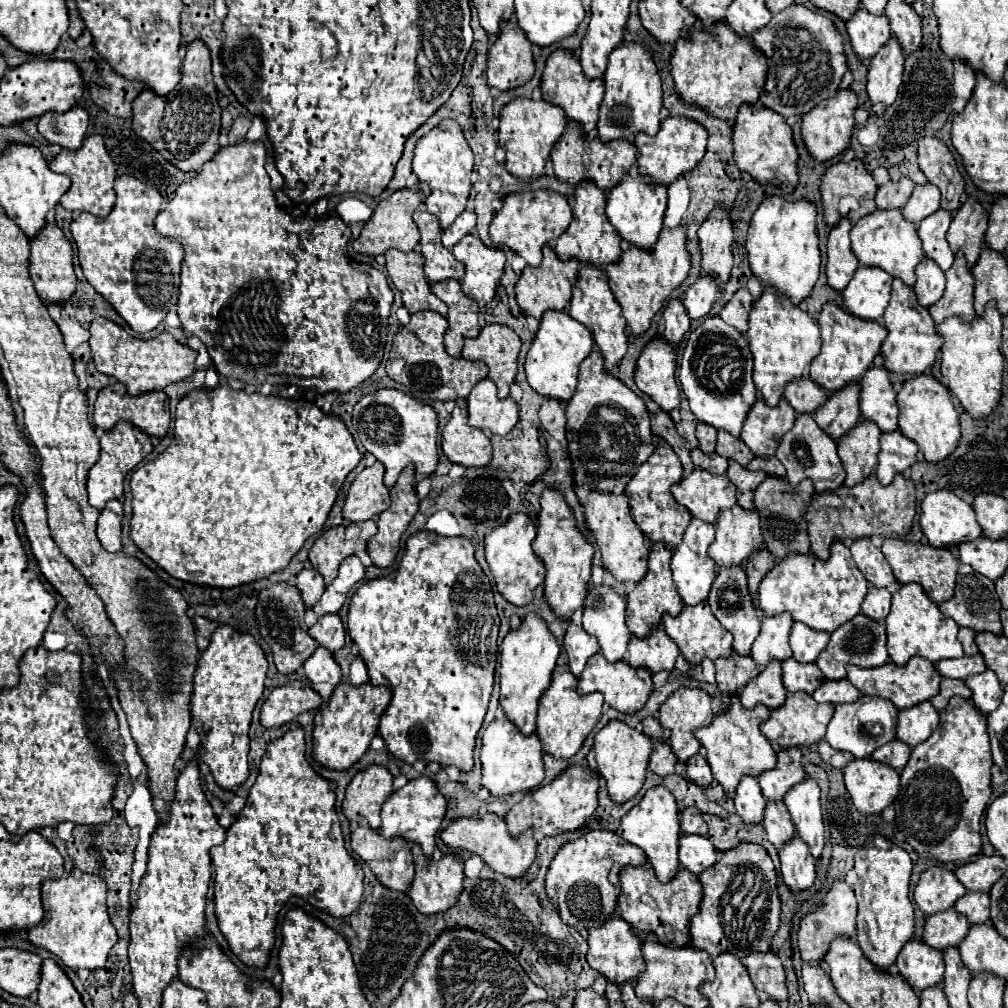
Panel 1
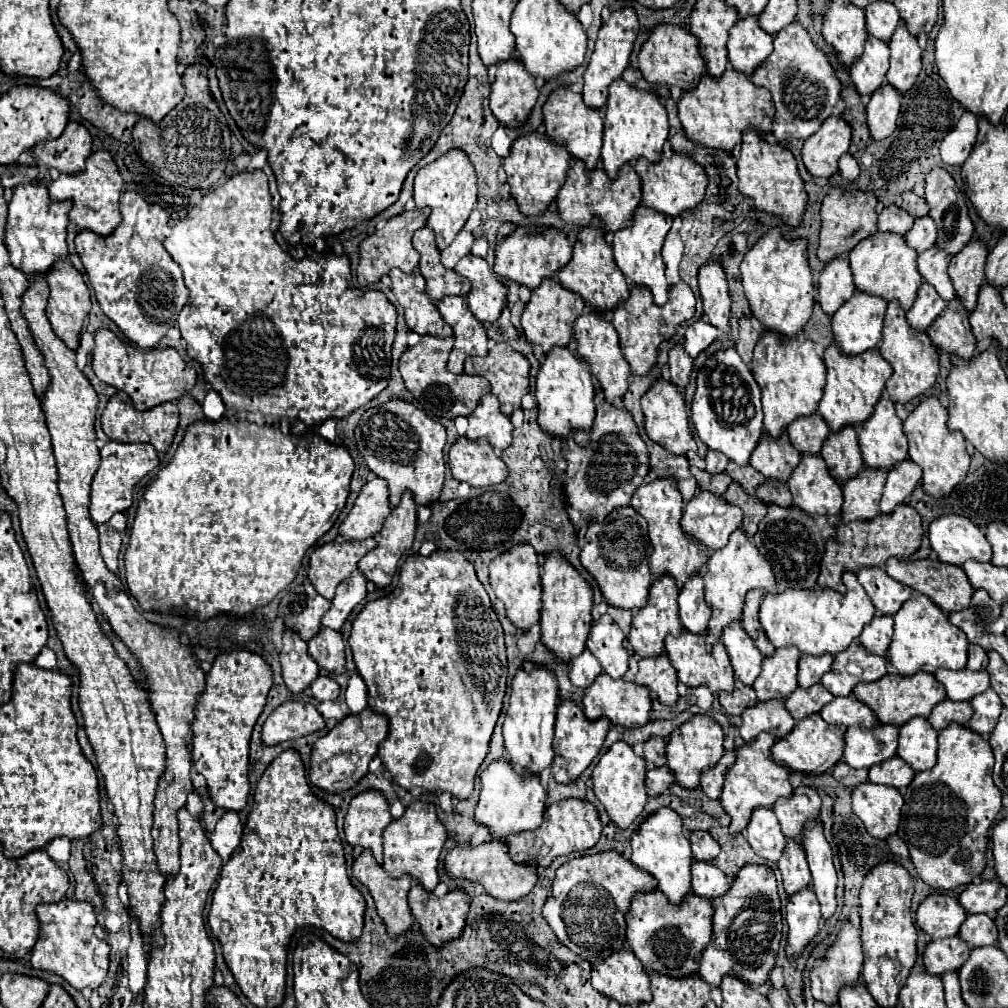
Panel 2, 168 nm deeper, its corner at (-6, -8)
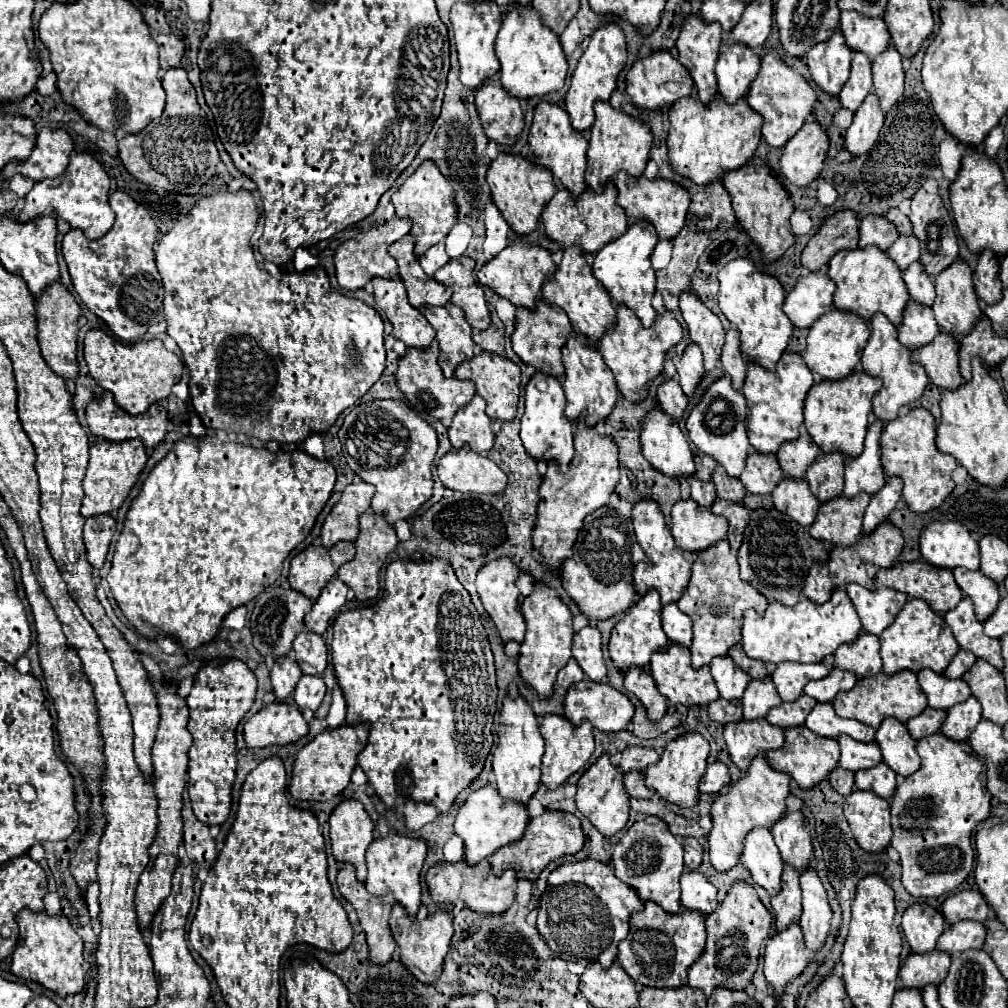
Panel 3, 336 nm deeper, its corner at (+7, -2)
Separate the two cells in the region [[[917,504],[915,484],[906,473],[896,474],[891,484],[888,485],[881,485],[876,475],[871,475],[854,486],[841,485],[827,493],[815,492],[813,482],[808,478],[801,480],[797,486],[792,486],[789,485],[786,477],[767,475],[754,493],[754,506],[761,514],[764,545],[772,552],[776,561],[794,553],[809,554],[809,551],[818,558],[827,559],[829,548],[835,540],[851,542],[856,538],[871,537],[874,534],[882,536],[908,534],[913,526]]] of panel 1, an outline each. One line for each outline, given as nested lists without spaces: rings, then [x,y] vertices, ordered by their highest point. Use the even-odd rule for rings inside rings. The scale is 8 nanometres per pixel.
[[[898,473],[892,479],[891,484],[881,485],[876,475],[871,475],[863,482],[854,486],[841,485],[827,493],[813,492],[807,503],[803,519],[807,521],[807,532],[810,541],[810,549],[818,558],[827,559],[829,548],[835,540],[845,542],[854,541],[856,538],[871,537],[874,534],[882,536],[899,536],[910,532],[914,515],[916,514],[917,499],[915,498],[915,484],[906,473]]]
[[[767,475],[754,493],[754,506],[761,514],[761,530],[764,545],[772,552],[776,561],[794,553],[809,554],[810,541],[804,509],[815,491],[812,480],[804,478],[797,486],[789,485],[788,478]]]

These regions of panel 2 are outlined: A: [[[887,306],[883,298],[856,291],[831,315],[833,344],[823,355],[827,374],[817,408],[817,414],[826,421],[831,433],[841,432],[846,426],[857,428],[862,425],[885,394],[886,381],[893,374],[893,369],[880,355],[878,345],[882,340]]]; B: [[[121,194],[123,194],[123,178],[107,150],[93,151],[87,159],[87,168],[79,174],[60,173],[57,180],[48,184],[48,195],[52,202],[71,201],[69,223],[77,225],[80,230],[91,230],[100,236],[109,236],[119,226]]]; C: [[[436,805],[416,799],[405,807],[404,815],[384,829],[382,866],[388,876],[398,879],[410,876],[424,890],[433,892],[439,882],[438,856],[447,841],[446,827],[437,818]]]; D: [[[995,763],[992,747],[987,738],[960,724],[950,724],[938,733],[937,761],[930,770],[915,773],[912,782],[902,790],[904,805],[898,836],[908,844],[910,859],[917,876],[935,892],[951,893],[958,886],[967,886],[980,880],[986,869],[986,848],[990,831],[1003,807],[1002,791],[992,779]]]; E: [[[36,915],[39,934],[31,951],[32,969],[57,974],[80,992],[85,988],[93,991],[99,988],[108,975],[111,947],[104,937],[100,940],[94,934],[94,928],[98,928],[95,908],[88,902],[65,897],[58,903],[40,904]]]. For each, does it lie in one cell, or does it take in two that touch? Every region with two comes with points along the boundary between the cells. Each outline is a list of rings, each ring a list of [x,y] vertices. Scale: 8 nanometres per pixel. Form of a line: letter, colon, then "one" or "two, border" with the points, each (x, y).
A: two, border (833, 344), (844, 354), (852, 356), (874, 347), (877, 348)
B: one
C: one
D: one
E: one

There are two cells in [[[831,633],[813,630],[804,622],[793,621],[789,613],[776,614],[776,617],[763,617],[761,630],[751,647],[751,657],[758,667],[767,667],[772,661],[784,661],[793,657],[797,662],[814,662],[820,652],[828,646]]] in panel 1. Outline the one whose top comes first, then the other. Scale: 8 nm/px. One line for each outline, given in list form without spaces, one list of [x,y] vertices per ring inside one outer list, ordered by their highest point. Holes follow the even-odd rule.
[[[789,613],[763,617],[761,630],[750,652],[758,667],[767,667],[772,661],[784,661],[793,657],[789,643],[792,625],[793,618]]]
[[[793,621],[789,636],[790,648],[793,658],[797,662],[814,662],[820,652],[828,646],[831,633],[823,633],[821,630],[813,630],[804,622]]]

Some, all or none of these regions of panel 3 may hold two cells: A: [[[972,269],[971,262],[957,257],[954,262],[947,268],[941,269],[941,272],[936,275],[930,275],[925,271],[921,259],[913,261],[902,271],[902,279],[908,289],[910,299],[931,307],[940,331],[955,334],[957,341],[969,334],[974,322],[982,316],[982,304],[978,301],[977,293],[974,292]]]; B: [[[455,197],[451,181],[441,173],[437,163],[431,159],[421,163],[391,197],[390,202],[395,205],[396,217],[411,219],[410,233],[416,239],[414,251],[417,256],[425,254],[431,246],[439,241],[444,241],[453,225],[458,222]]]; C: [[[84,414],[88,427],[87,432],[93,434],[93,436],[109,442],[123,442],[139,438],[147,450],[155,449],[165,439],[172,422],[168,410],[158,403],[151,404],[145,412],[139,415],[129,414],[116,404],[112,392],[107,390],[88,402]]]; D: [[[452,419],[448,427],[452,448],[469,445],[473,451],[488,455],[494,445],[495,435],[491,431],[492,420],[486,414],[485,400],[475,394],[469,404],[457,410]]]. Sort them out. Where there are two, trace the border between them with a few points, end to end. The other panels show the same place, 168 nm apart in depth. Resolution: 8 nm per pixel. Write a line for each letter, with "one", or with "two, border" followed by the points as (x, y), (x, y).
A: two, border (932, 275), (935, 297), (931, 306)
B: one
C: one
D: one

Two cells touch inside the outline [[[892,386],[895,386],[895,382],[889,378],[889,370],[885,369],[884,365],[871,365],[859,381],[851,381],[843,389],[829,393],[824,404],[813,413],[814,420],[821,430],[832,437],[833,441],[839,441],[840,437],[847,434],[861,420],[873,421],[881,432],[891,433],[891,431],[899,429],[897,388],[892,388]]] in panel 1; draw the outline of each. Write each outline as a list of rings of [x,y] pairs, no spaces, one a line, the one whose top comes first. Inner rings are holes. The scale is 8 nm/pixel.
[[[871,365],[859,382],[861,419],[873,421],[883,433],[899,429],[897,388],[892,388],[895,382],[889,378],[889,370]]]
[[[851,381],[849,385],[835,393],[829,393],[829,397],[823,405],[813,413],[814,420],[821,430],[828,433],[833,441],[839,441],[840,437],[847,434],[856,423],[861,421],[860,413],[859,381]]]

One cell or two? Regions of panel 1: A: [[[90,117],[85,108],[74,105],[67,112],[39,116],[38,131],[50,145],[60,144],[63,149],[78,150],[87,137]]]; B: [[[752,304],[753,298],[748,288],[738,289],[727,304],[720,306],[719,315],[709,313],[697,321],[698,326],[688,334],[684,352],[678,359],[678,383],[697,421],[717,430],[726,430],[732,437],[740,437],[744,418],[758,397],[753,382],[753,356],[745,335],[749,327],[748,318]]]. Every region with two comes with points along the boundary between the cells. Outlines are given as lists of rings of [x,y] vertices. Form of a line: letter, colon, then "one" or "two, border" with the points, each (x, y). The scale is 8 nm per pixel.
A: one
B: two, border (719, 314), (726, 322), (736, 327), (744, 335)

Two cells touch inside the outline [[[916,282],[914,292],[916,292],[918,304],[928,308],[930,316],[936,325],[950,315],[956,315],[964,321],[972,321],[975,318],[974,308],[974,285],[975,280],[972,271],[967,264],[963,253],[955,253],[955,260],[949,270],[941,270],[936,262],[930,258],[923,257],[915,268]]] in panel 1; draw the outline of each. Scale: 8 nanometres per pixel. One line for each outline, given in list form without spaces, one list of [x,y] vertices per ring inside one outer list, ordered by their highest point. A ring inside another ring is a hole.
[[[955,253],[955,260],[949,270],[945,270],[945,289],[942,298],[929,307],[930,316],[936,325],[950,315],[964,321],[975,318],[974,285],[972,271],[963,253]]]
[[[923,257],[915,268],[916,292],[918,304],[929,308],[942,298],[945,289],[945,271],[930,258]]]

